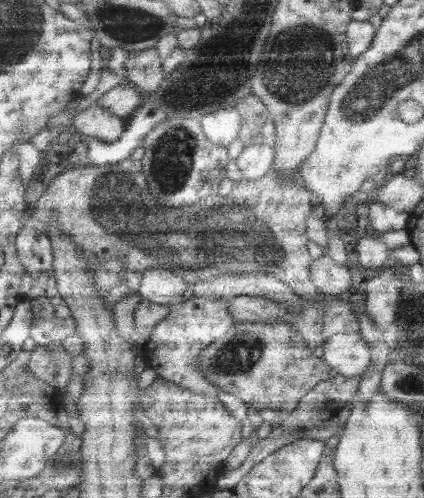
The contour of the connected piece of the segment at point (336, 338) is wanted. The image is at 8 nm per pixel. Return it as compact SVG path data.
M338 333L322 339L322 359L336 375L354 379L370 367L370 349L360 333Z

